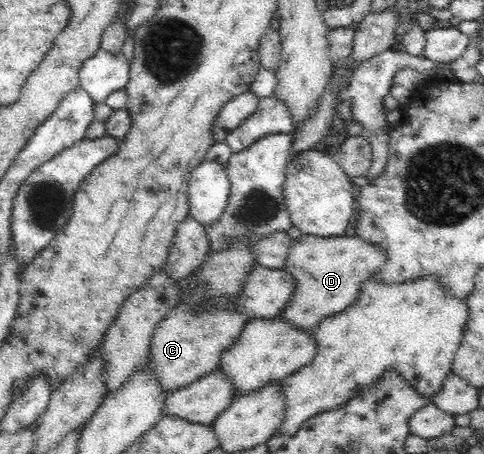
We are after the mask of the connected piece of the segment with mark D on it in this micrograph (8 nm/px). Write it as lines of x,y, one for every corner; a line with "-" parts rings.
301,235
292,240
282,268
294,276
296,287
290,302
278,316
312,331
324,318
350,307
358,299
362,282
373,279
375,272
386,262
387,255
381,247
361,240
357,235
327,238

